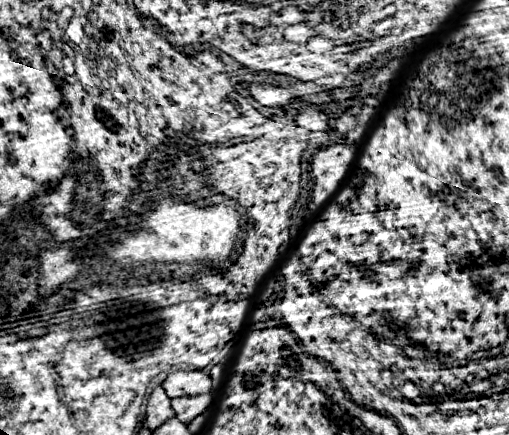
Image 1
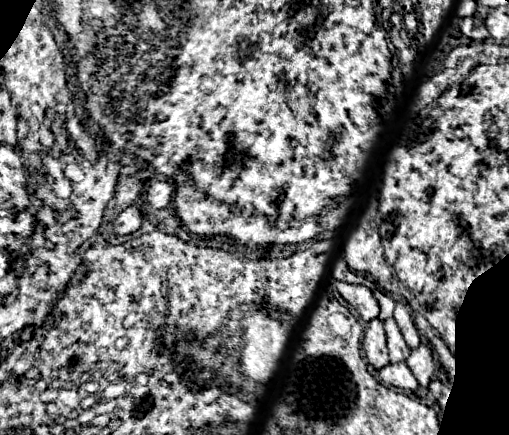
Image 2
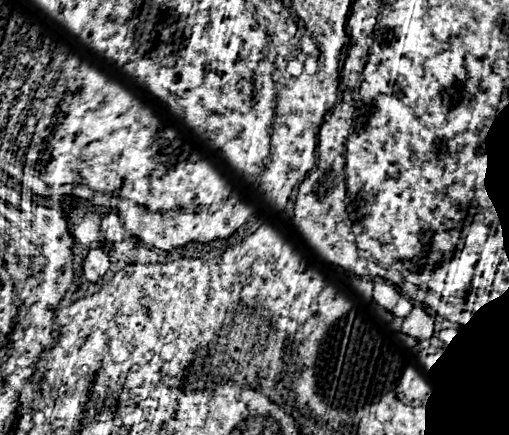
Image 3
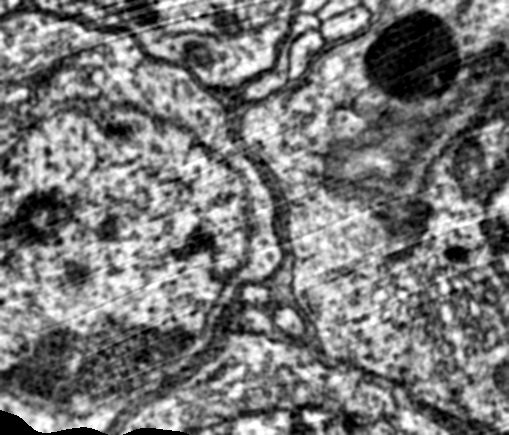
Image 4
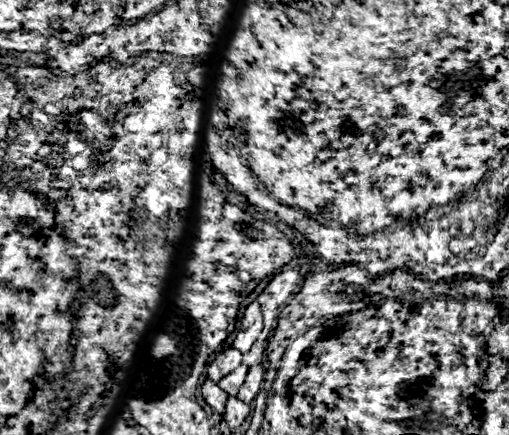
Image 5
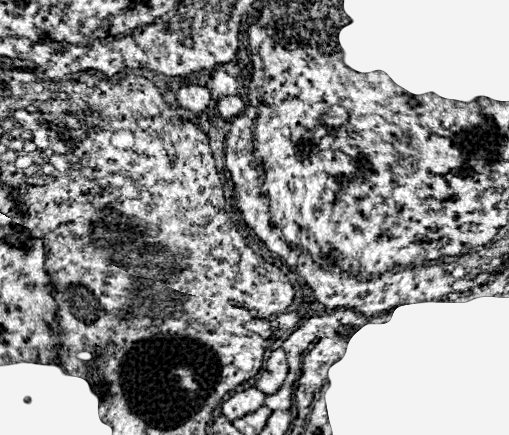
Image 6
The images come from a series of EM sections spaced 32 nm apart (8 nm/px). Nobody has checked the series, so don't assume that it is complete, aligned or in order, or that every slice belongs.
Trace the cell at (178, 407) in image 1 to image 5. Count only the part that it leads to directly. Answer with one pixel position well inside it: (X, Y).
(232, 385)

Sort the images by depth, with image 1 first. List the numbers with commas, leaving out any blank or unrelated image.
1, 2, 4, 3, 6, 5

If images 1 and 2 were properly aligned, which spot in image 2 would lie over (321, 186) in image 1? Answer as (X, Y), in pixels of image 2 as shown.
(221, 224)

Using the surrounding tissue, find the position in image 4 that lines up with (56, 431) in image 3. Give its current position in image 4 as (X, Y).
(442, 368)

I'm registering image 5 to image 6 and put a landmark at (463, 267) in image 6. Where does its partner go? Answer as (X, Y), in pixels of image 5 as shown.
(457, 220)

